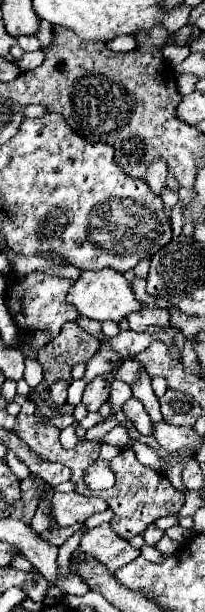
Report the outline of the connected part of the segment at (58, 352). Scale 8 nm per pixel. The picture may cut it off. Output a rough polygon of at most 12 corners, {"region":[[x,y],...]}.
{"region":[[67,322],[37,350],[43,380],[31,396],[45,398],[49,384],[87,362],[99,340]]}

